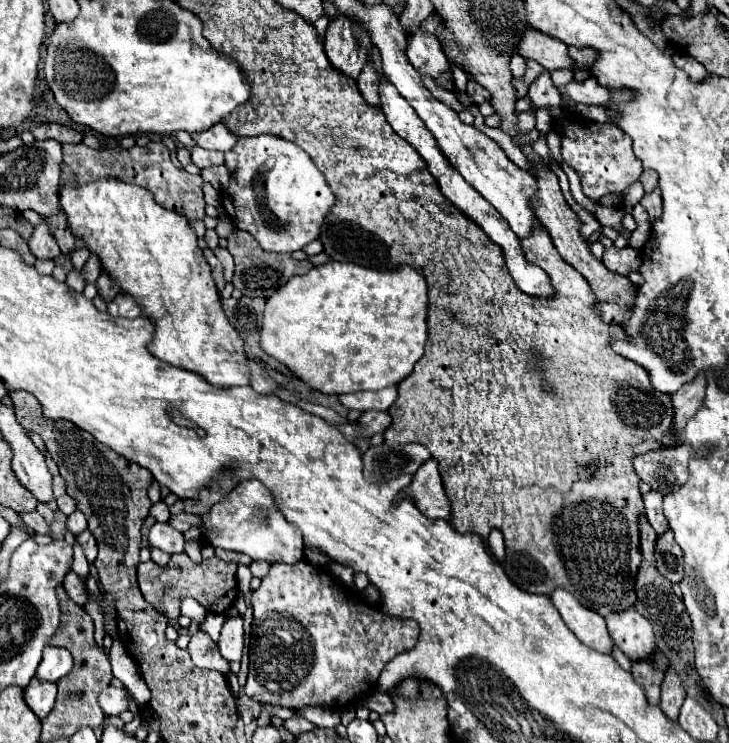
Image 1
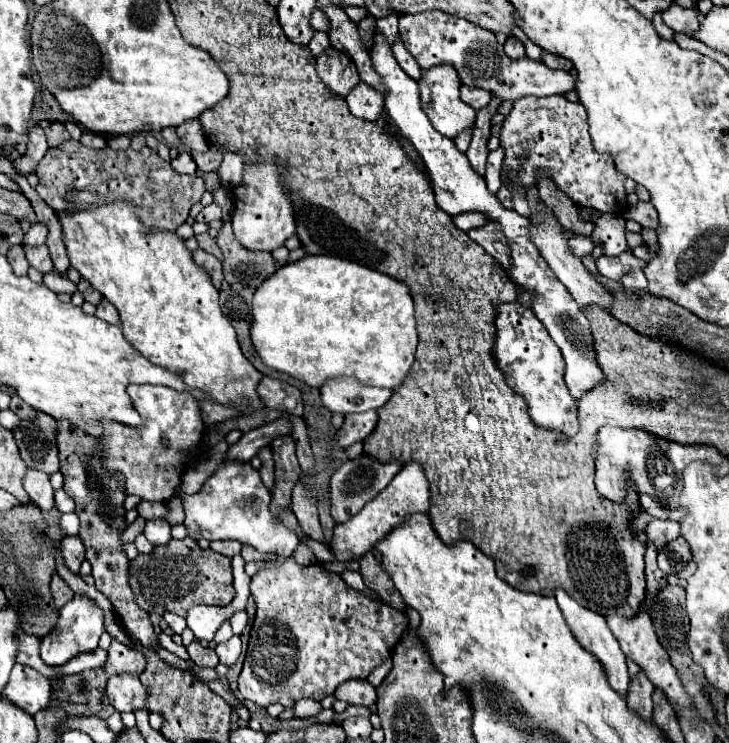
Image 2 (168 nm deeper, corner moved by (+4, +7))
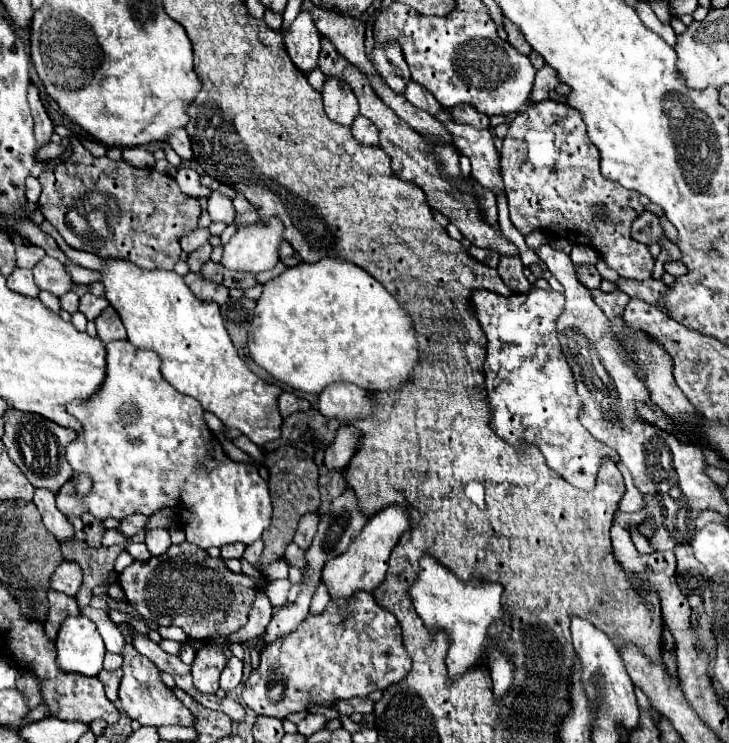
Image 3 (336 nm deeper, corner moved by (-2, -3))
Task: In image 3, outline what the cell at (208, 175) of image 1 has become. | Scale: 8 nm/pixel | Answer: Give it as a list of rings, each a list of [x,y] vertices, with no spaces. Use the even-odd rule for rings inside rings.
[[[178,168],[178,174],[174,178],[180,186],[180,190],[186,194],[186,196],[194,196],[194,198],[208,198],[212,190],[204,188],[200,184],[200,176],[196,170],[190,170],[190,168]]]

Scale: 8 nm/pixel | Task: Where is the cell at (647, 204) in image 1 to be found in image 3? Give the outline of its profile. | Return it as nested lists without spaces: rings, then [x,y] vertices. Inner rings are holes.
[[[664,238],[664,240],[660,242],[660,246],[662,246],[662,254],[656,258],[656,266],[654,266],[654,274],[652,274],[652,278],[656,278],[656,280],[662,278],[662,274],[664,274],[664,264],[666,264],[666,262],[676,262],[676,260],[680,260],[680,250],[678,250],[678,246],[672,244],[668,238]]]

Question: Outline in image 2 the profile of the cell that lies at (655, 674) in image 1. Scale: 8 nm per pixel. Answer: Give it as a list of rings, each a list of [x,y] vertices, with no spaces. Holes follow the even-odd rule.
[[[640,670],[632,680],[630,680],[630,688],[626,694],[628,706],[632,710],[636,710],[642,718],[652,718],[652,692],[654,686],[648,680],[648,676]]]

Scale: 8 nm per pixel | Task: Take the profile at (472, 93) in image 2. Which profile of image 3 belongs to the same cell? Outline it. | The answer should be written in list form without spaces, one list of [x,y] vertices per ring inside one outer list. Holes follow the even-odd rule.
[[[458,104],[458,106],[450,108],[450,118],[452,118],[454,122],[470,124],[470,126],[474,126],[474,128],[490,128],[488,116],[476,112],[476,110],[470,108],[468,104]]]

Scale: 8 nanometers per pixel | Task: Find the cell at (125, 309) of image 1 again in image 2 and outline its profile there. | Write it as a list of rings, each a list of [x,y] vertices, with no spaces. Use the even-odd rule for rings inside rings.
[[[102,298],[102,302],[98,304],[96,316],[102,318],[102,320],[106,320],[106,322],[110,322],[110,324],[120,324],[120,314],[118,314],[118,310],[116,310],[106,298]]]

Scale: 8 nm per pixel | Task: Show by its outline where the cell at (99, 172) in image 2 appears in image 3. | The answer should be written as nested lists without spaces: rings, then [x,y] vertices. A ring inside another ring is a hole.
[[[72,140],[74,146],[74,154],[58,166],[52,166],[50,170],[42,172],[38,176],[40,184],[42,184],[42,194],[38,200],[40,212],[44,214],[44,218],[58,230],[58,234],[66,240],[66,244],[74,250],[84,250],[84,252],[92,252],[100,258],[122,258],[122,260],[130,260],[134,264],[138,264],[140,268],[146,270],[172,270],[174,264],[180,260],[180,238],[192,230],[196,230],[198,226],[198,218],[200,218],[200,204],[196,198],[184,196],[182,190],[178,188],[176,180],[168,174],[160,174],[152,168],[140,170],[130,166],[128,162],[120,160],[114,162],[110,158],[96,158],[92,156],[78,140]],[[92,194],[102,194],[104,198],[114,198],[118,204],[118,214],[108,214],[106,210],[102,210],[100,206],[90,204],[90,196]],[[70,210],[76,210],[86,222],[88,222],[88,234],[80,236],[74,232],[74,228],[70,226],[66,214]]]

